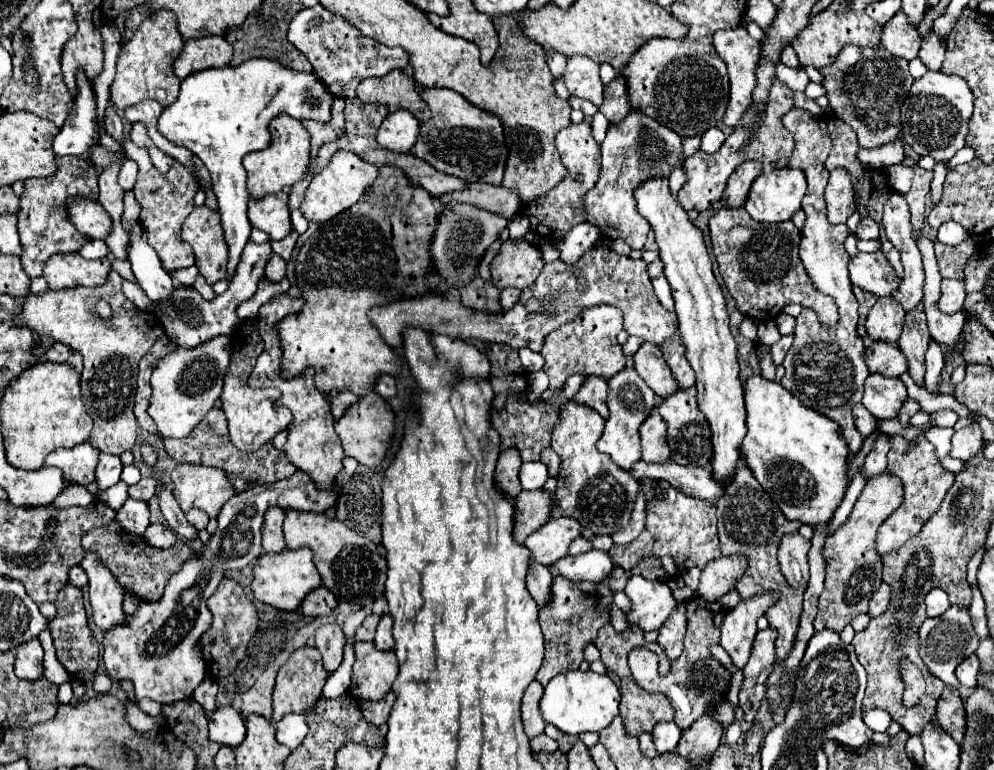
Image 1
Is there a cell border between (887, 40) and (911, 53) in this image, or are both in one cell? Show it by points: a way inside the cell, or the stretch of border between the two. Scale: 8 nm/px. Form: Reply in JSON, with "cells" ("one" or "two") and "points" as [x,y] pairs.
{"cells":"one","points":[[888,41]]}

